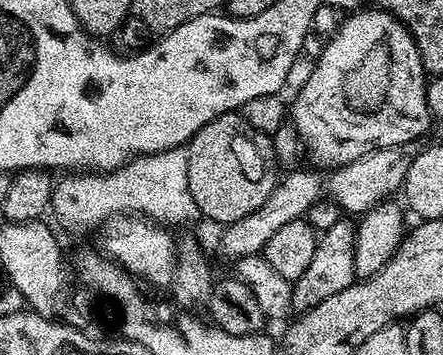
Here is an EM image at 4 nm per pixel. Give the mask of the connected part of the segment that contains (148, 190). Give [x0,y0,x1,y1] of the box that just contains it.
[51,148,201,227]

